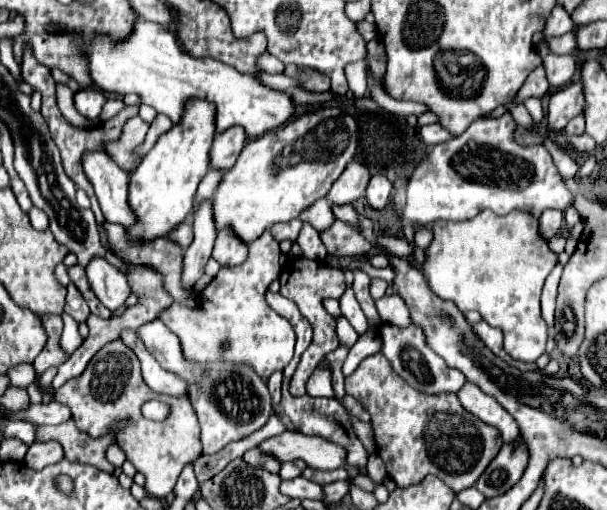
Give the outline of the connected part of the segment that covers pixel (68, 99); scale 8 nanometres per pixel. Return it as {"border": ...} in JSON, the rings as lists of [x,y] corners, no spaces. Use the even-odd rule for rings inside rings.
{"border":[[[56,85],[56,97],[58,97],[58,109],[60,109],[60,113],[64,115],[64,119],[70,125],[74,125],[78,129],[90,129],[90,127],[96,127],[98,123],[102,123],[100,117],[98,119],[86,119],[84,115],[80,115],[76,111],[76,107],[74,107],[74,93],[68,87]]]}

